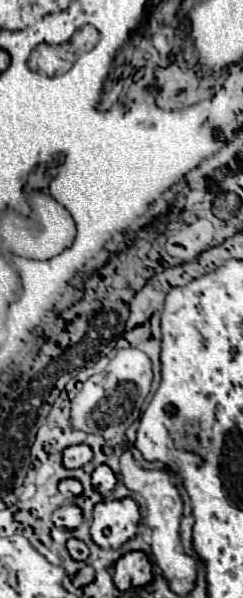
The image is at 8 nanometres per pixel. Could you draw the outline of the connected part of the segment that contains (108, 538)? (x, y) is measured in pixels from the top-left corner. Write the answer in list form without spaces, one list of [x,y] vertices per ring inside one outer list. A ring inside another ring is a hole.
[[[131,498],[101,502],[93,510],[91,538],[101,548],[119,548],[137,534],[139,518],[139,508]]]

